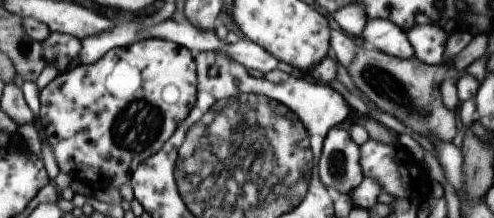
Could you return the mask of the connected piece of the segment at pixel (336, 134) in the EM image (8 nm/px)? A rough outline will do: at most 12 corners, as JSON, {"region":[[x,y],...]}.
{"region":[[330,128],[317,164],[336,197],[363,180],[359,150],[343,128]]}

